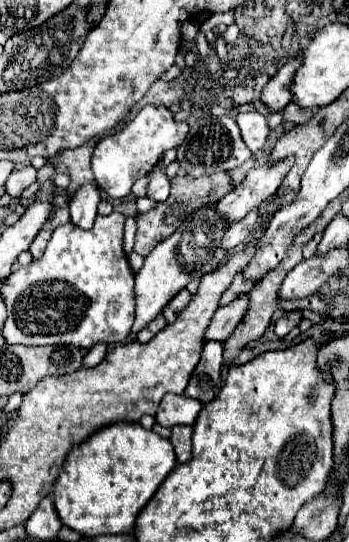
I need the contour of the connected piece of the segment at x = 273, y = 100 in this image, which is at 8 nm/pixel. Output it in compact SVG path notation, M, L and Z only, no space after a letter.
M302 52L296 54L288 64L284 64L278 74L264 86L262 90L262 102L274 110L274 112L280 112L284 110L284 106L292 100L292 92L290 92L290 86L292 86L292 78L296 74L296 70L302 66Z

